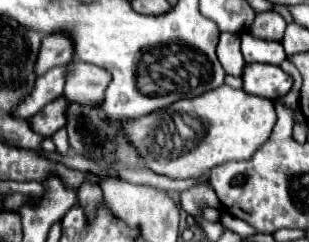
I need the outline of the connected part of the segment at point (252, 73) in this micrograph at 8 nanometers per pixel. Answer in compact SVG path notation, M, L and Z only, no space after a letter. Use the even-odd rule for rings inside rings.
M247 64L241 78L243 78L243 90L247 94L263 96L269 100L285 96L293 86L293 80L279 66L273 64L265 64L265 66Z

